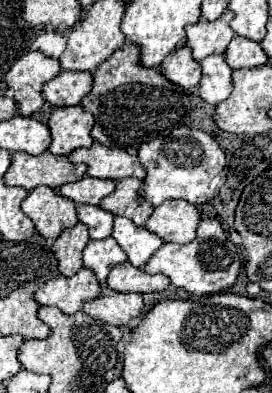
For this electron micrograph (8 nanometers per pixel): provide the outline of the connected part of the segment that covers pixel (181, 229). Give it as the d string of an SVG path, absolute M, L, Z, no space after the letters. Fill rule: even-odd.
M172 199L156 207L144 227L150 233L162 237L164 241L188 243L196 237L198 221L200 221L200 213L196 205L182 199Z

